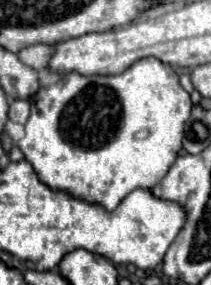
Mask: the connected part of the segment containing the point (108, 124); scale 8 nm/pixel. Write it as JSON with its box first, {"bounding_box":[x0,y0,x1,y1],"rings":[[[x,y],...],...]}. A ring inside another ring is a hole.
{"bounding_box":[18,57,190,211],"rings":[[[154,57],[136,61],[120,75],[84,77],[80,73],[66,73],[58,83],[40,87],[32,97],[32,113],[18,147],[42,183],[56,191],[72,191],[80,199],[92,199],[92,203],[114,211],[128,193],[134,189],[152,189],[168,173],[182,149],[184,123],[190,109],[190,95],[182,89],[176,71]]]}

